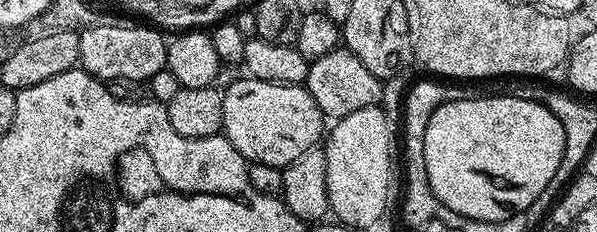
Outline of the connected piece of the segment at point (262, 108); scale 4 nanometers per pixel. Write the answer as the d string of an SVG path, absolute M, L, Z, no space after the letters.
M247 78L222 92L222 105L222 132L250 164L287 168L324 136L322 112L305 87L297 84L273 84Z

